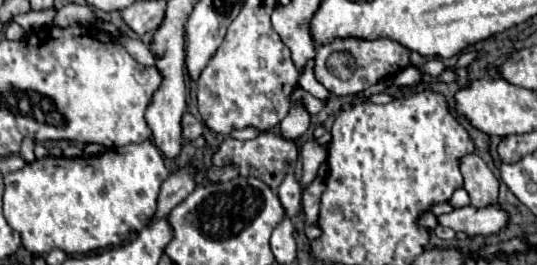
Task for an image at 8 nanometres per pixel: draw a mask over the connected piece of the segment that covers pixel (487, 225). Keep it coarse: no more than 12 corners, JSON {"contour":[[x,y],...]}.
{"contour":[[499,205],[461,207],[439,223],[469,237],[495,235],[509,225]]}

